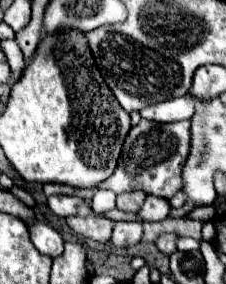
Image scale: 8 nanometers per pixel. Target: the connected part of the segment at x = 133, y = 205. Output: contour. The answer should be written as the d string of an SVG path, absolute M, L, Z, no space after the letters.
M138 191L122 193L116 199L116 207L122 209L122 211L140 211L144 199L146 199L146 193L138 193Z

